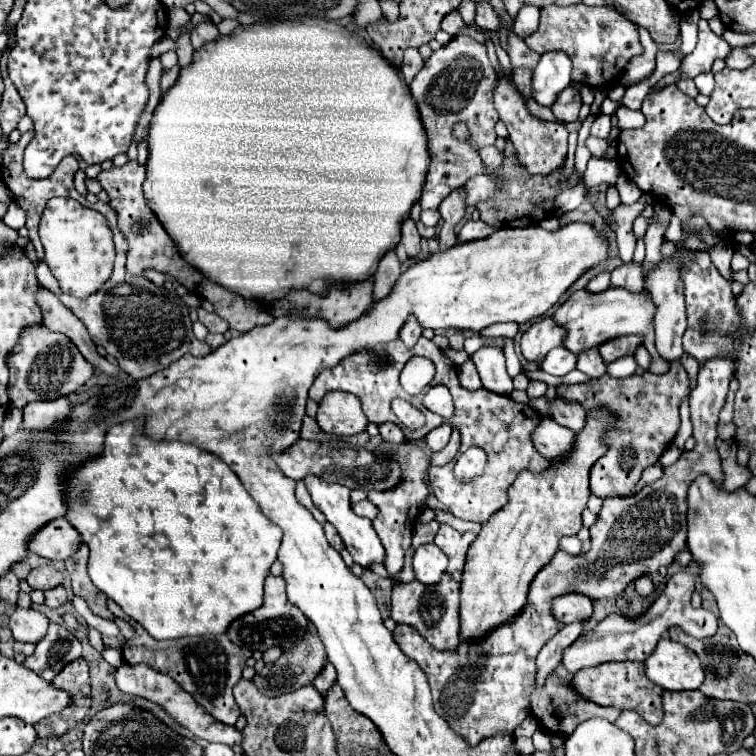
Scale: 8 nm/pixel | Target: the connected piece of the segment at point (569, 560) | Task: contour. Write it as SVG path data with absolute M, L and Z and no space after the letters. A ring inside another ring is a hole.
M713 358L699 368L697 388L691 392L691 422L695 448L683 452L681 458L671 464L671 476L647 484L637 496L631 498L607 498L599 512L599 520L593 524L593 548L581 556L569 556L561 548L551 562L539 570L531 582L529 600L525 610L511 622L493 630L477 644L461 642L453 652L439 652L419 636L415 628L399 624L393 632L401 652L415 660L425 672L435 710L447 720L451 730L475 746L483 738L513 730L529 714L529 696L535 690L535 658L543 644L555 636L557 622L551 614L551 600L561 594L579 592L593 600L615 598L639 576L657 572L661 566L669 566L675 556L687 546L687 488L691 480L705 474L719 488L723 484L721 460L715 450L719 410L725 404L731 374L735 362L731 358ZM657 498L659 512L653 514L651 502ZM637 532L647 532L647 538L637 538Z

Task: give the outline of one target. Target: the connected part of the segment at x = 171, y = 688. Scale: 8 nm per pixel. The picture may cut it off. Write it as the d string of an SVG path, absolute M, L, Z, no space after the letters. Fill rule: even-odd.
M123 664L117 668L115 672L115 684L121 692L125 694L133 694L133 696L141 696L157 706L161 706L177 724L185 726L187 730L191 730L191 734L195 738L203 738L207 742L219 742L219 744L229 744L229 746L235 746L235 744L241 744L243 742L243 734L235 728L235 726L227 726L227 724L219 724L215 722L215 718L205 712L199 704L195 704L193 696L187 694L171 676L167 674L161 674L157 670L153 670L149 664Z

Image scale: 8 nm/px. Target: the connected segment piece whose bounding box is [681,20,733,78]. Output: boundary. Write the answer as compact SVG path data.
M707 20L699 22L699 42L697 48L683 60L681 70L683 78L695 78L701 72L711 70L711 64L717 58L727 58L733 48L719 36L715 36L707 24Z

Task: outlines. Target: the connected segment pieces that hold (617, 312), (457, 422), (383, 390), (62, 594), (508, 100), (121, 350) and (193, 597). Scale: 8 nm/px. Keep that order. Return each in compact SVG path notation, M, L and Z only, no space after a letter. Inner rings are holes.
M609 288L601 294L591 294L587 290L575 292L563 306L559 306L555 310L553 320L561 328L565 328L567 336L563 340L563 346L573 354L595 348L601 342L607 342L607 340L613 340L613 338L619 338L619 336L639 334L639 336L645 338L645 348L649 350L651 356L651 364L648 370L655 374L663 374L669 370L670 363L663 360L657 348L655 348L655 342L653 342L653 314L655 314L653 300L645 292L631 294L623 288Z
M459 372L455 378L455 384L445 384L445 386L449 388L455 402L455 416L451 420L451 426L457 428L461 434L459 454L471 446L479 446L487 454L487 466L483 474L477 476L475 480L457 480L453 476L453 462L451 462L443 470L433 470L437 474L431 474L431 480L429 480L431 490L435 492L439 502L449 508L453 516L461 520L485 524L489 516L493 516L499 508L503 508L503 504L507 504L507 488L515 482L515 476L521 470L543 472L551 466L551 462L535 450L531 440L531 432L539 424L541 414L529 404L517 404L511 398L497 396L483 387L475 391L463 388L459 384ZM481 416L483 420L489 420L489 422L475 422L475 420L481 420Z
M399 338L393 340L391 344L381 344L381 354L373 352L373 350L363 350L363 352L355 352L347 358L343 358L335 368L329 368L329 370L323 370L311 390L309 390L309 398L315 400L317 404L321 402L321 398L325 396L325 392L331 392L331 390L343 390L343 392L351 392L355 396L361 398L363 402L363 412L365 416L369 418L369 422L381 426L385 422L395 422L395 424L401 424L397 420L397 416L391 412L391 400L393 398L405 398L409 400L409 394L407 392L401 392L401 384L399 384L399 374L401 374L401 368L403 364L411 358L411 356L425 356L429 360L433 360L437 372L435 376L439 376L439 368L443 368L443 378L455 378L455 372L457 372L457 366L443 354L441 348L437 348L431 340L427 338L421 338L413 348L407 348Z
M57 586L57 588L45 592L45 604L47 604L49 608L59 608L59 606L63 606L67 600L69 600L69 596L67 596L67 592L65 592L63 586Z
M501 74L501 78L497 78L495 108L511 134L511 142L517 150L517 160L523 168L527 168L527 172L531 172L533 176L549 176L551 172L559 170L565 164L565 156L567 156L565 126L555 124L555 122L543 122L543 120L531 116L525 106L523 96L511 86L511 82L505 78L505 74Z
M95 202L91 204L91 208L101 212L109 220L109 226L115 234L115 246L117 246L115 270L105 290L99 290L95 296L89 296L85 300L75 300L73 296L61 296L59 300L85 324L91 340L97 346L103 346L107 354L115 356L121 370L135 380L147 378L163 368L169 368L175 360L179 360L185 354L207 356L213 348L193 336L189 308L185 306L185 302L175 292L159 288L153 282L145 280L143 276L127 274L125 270L127 240L123 232L119 232L115 210L111 210L111 206L105 202Z
M141 418L109 428L105 436L103 454L87 462L79 470L75 470L73 478L69 480L69 490L67 490L67 520L79 530L83 542L91 550L89 576L93 584L111 600L115 600L123 608L123 612L131 616L135 622L139 622L155 640L175 640L183 636L203 636L203 634L225 634L231 620L237 620L239 616L245 616L247 612L253 612L255 608L263 604L263 584L265 584L265 578L269 576L269 568L277 560L277 552L281 544L281 528L277 524L271 524L271 520L263 516L255 500L243 488L241 480L223 460L219 460L217 456L209 452L199 450L193 444L175 442L175 440L153 442L151 438L145 438Z

